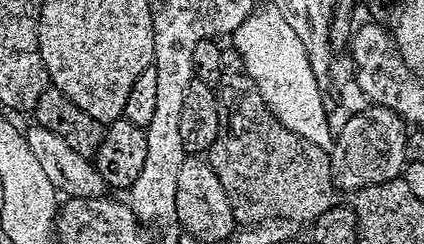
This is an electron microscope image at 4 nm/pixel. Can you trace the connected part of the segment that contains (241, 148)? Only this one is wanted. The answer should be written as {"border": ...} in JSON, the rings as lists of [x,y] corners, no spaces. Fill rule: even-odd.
{"border":[[[233,49],[223,50],[220,57],[220,77],[216,84],[218,97],[218,132],[216,141],[208,152],[208,162],[220,177],[220,185],[224,185],[224,193],[234,210],[235,220],[239,224],[252,224],[266,218],[280,218],[284,215],[286,199],[298,199],[294,207],[309,217],[317,217],[324,210],[322,203],[322,183],[331,182],[330,156],[312,141],[292,133],[278,118],[271,113],[264,97],[260,97],[260,89],[248,77],[238,52]]]}

